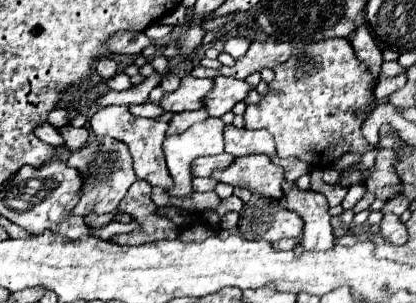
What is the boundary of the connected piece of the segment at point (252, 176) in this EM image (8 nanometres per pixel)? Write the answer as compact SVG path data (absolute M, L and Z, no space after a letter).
M251 154L237 158L229 168L217 170L211 174L217 182L249 188L253 194L259 194L269 200L279 200L283 196L281 184L285 182L283 168L277 168L269 156Z

